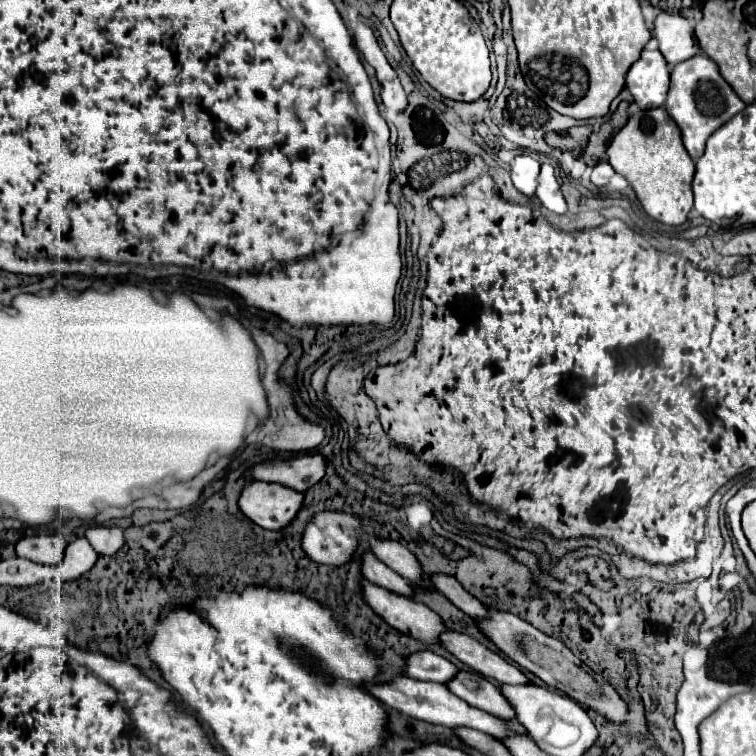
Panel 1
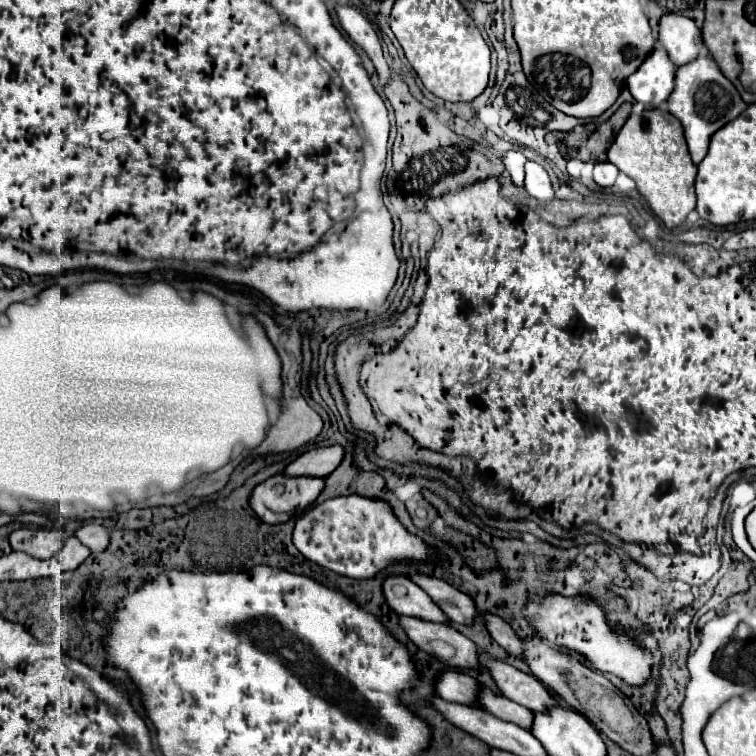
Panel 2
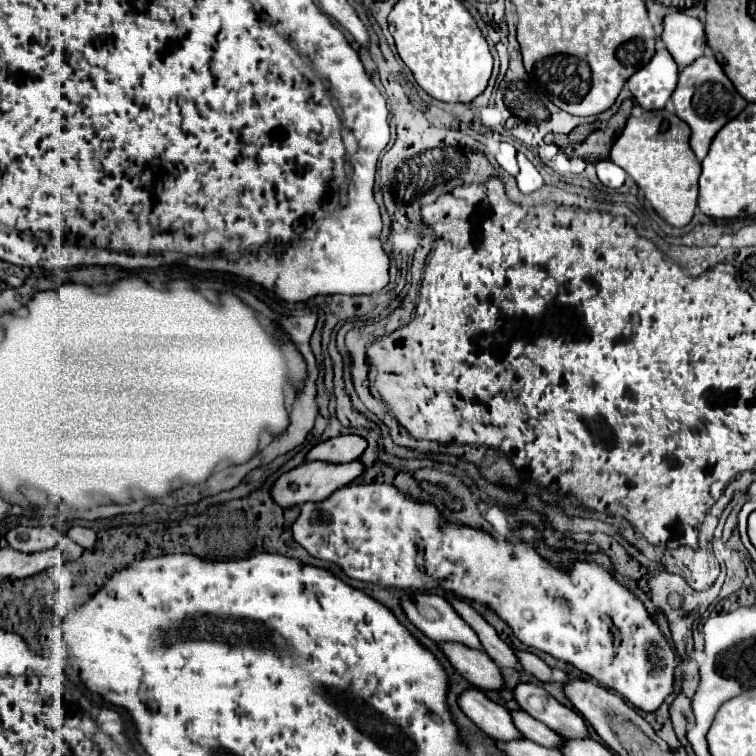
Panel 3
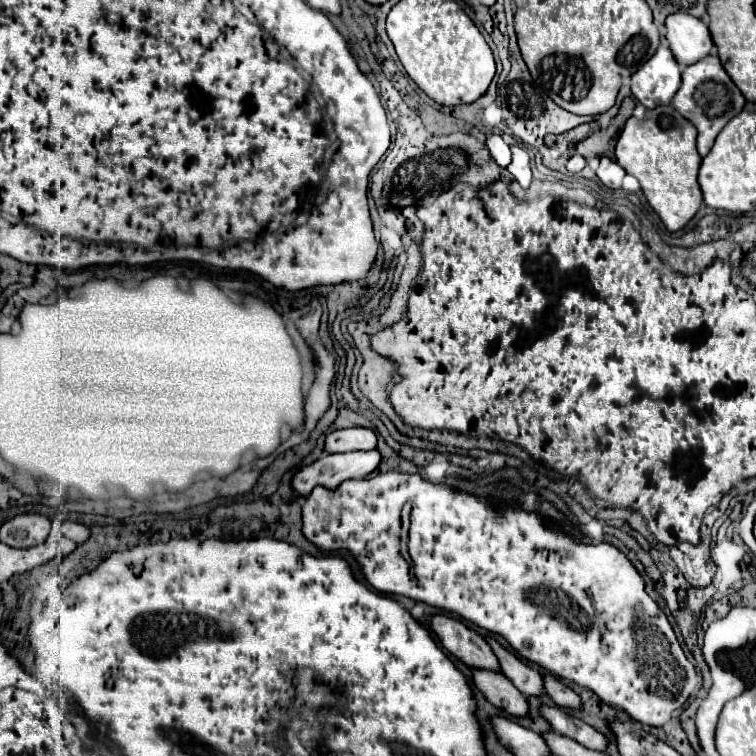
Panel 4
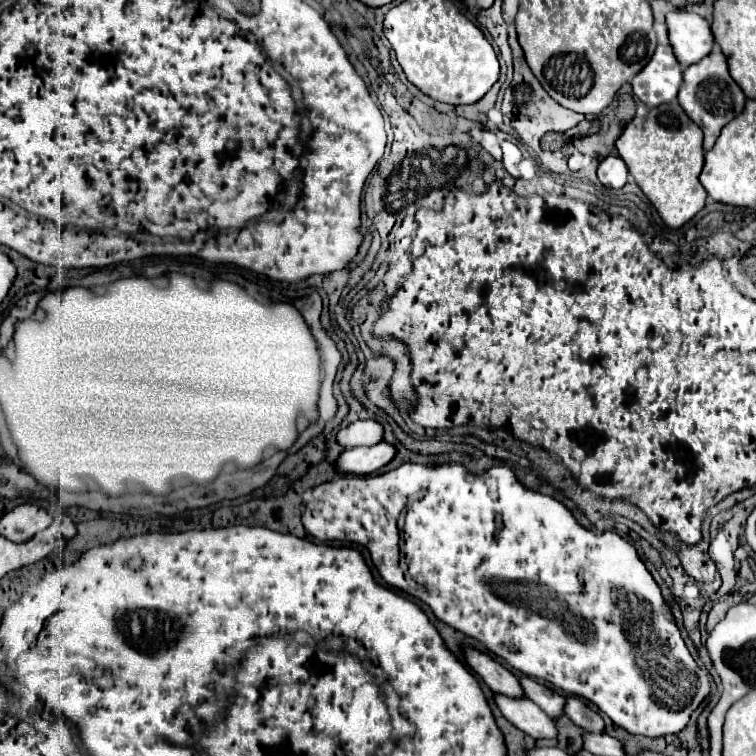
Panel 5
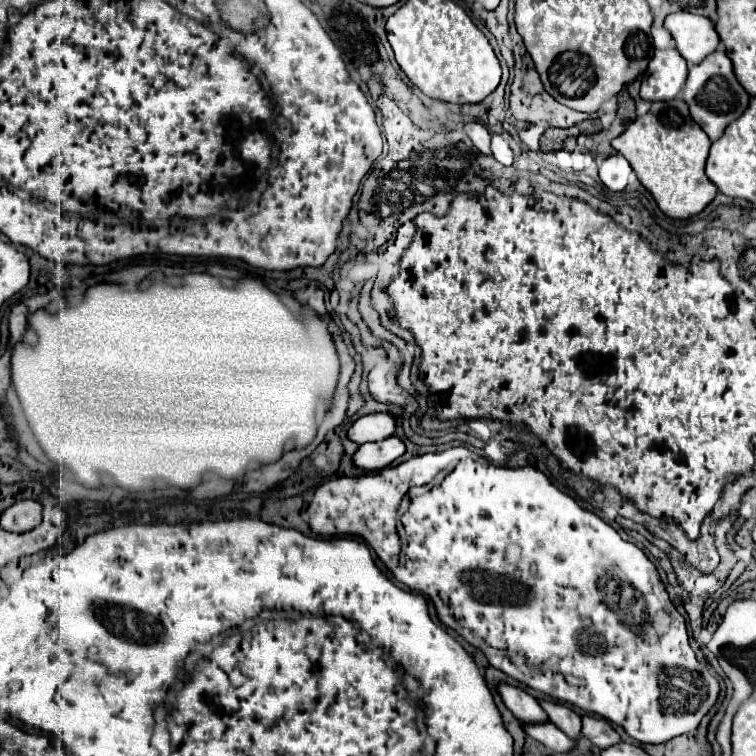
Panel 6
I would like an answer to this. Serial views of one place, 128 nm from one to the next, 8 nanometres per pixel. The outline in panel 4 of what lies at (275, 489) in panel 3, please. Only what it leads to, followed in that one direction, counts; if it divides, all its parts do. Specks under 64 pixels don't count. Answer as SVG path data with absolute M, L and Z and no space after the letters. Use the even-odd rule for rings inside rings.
M378 450L348 452L348 454L324 454L320 460L300 468L290 484L296 496L308 496L314 486L336 490L344 480L364 478L380 464Z

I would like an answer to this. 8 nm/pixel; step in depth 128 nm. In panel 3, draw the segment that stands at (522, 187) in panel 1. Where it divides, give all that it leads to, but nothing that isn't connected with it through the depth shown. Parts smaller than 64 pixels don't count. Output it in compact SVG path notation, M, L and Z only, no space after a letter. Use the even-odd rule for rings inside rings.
M502 142L502 144L500 144L500 150L498 150L498 154L496 154L496 160L498 160L498 164L500 164L506 172L510 172L512 176L516 176L516 172L518 172L516 148L514 148L510 142Z

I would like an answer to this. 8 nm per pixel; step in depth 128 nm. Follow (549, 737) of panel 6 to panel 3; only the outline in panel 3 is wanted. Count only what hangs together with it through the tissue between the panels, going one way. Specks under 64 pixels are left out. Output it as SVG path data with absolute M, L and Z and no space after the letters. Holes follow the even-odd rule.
M438 644L438 648L472 686L480 690L500 690L504 686L498 666L484 650L464 648L464 644Z

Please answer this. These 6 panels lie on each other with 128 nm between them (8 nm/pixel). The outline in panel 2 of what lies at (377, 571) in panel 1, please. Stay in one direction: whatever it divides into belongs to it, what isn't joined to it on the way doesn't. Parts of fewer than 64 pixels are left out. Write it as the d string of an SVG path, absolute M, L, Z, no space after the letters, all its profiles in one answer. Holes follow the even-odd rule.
M400 574L386 576L382 582L382 592L386 604L398 614L416 616L432 622L448 622L448 616L440 612L440 608L432 602L432 598L414 582L410 582L406 576Z

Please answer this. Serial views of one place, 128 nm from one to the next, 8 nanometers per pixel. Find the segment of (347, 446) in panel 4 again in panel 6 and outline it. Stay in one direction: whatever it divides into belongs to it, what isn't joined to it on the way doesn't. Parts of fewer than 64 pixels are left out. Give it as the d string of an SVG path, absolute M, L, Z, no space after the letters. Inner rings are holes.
M386 412L362 416L348 430L348 438L356 444L378 442L378 440L384 440L392 434L394 434L394 418Z

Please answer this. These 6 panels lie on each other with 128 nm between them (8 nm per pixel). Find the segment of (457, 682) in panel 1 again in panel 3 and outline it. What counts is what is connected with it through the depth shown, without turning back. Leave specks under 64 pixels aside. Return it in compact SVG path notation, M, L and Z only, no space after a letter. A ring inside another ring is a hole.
M510 710L510 712L512 712L512 722L522 732L522 736L526 736L528 740L538 742L542 746L548 746L548 748L560 748L562 738L554 730L550 730L546 724L536 722L536 718L532 718L524 710Z

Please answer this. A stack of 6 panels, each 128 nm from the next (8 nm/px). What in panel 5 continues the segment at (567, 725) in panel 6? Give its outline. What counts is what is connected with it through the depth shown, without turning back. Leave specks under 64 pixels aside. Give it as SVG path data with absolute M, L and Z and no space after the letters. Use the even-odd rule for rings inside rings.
M520 676L520 686L524 688L524 694L538 704L552 720L556 720L560 714L564 714L564 696L558 694L554 688L540 684L538 680L530 676Z

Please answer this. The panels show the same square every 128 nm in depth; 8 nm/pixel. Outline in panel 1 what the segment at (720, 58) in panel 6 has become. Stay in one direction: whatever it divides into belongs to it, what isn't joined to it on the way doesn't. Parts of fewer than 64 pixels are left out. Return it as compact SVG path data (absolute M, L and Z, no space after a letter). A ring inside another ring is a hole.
M698 54L672 68L670 92L668 92L664 108L668 110L672 120L678 124L682 132L682 142L688 154L692 156L692 160L698 160L704 154L704 144L708 136L716 132L722 124L726 124L732 116L742 112L746 104L738 98L732 86L720 76L718 66L708 56Z

